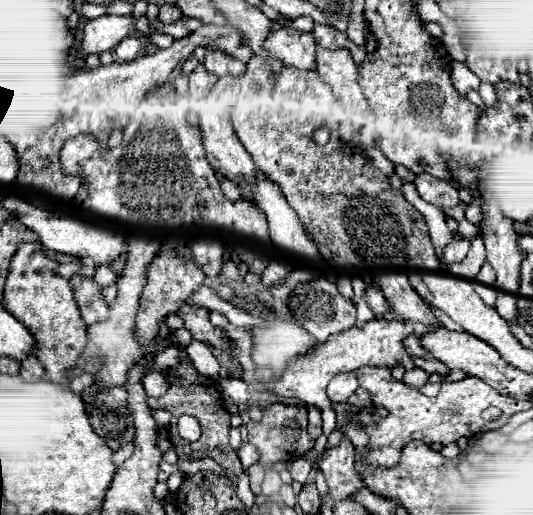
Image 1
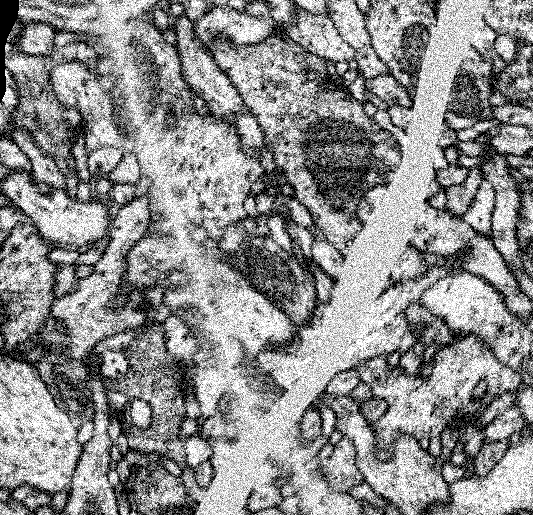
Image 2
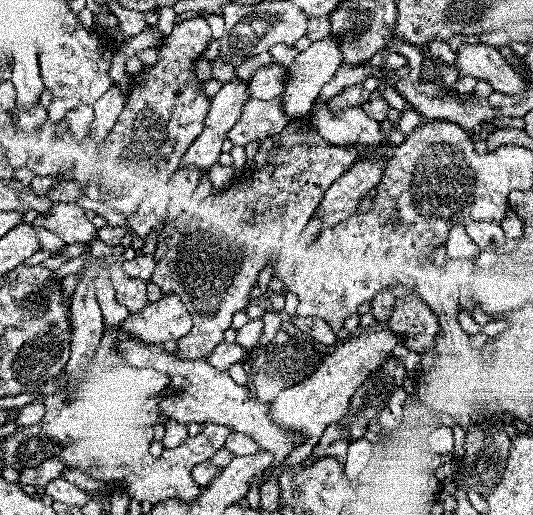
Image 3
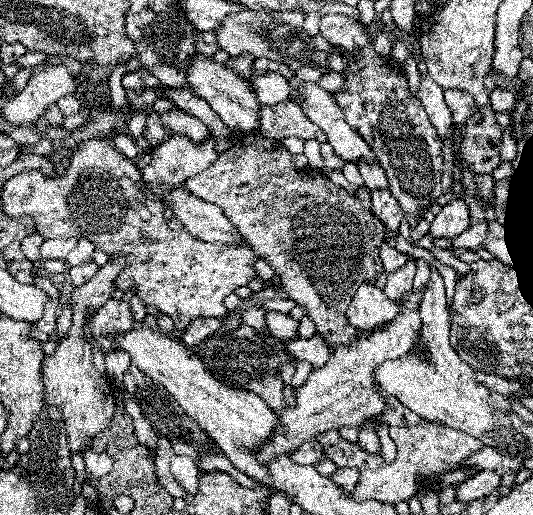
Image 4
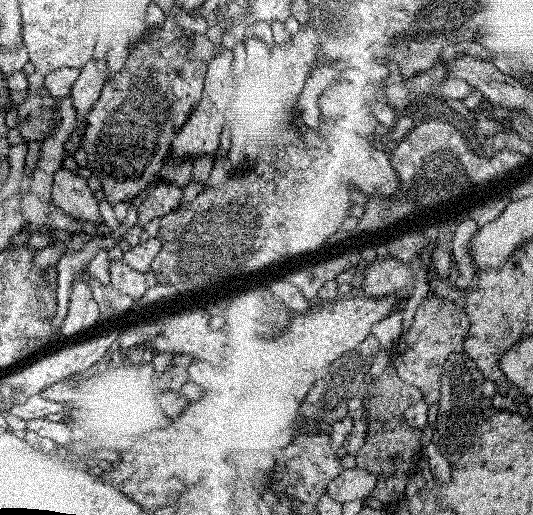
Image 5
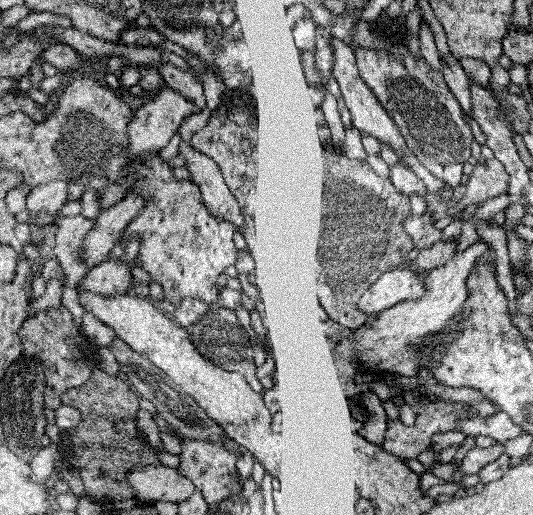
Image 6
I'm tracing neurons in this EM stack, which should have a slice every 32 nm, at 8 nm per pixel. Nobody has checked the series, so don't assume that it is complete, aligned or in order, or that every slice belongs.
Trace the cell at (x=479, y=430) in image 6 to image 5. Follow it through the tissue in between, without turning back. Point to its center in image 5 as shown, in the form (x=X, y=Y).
(x=35, y=408)

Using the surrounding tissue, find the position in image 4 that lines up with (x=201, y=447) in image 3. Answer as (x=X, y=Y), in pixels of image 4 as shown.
(x=344, y=453)

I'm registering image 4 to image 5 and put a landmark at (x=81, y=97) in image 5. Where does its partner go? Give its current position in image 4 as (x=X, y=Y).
(x=445, y=123)

